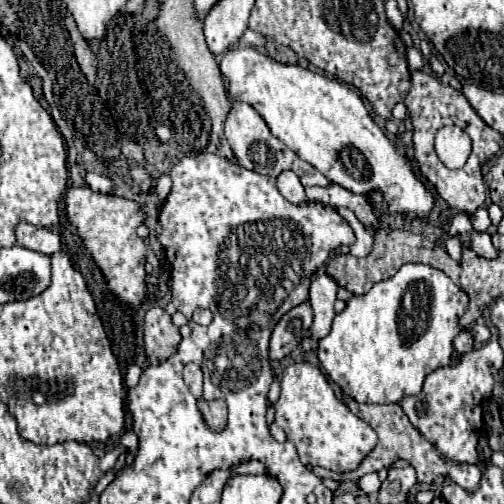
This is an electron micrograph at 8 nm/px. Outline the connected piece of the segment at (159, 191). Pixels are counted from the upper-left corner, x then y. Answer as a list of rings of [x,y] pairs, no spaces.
[[[164,174],[158,178],[157,184],[154,188],[154,192],[158,196],[160,202],[164,202],[166,196],[170,193],[172,187],[172,181],[169,174]]]

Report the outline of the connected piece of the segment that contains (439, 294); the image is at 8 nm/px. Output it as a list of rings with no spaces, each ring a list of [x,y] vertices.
[[[410,262],[410,264],[404,264],[392,278],[374,284],[374,286],[370,288],[370,292],[366,292],[364,296],[352,296],[352,298],[348,300],[346,308],[344,308],[340,314],[336,314],[330,334],[320,340],[320,346],[318,346],[318,360],[320,360],[322,368],[324,368],[324,372],[326,372],[348,396],[352,396],[356,402],[368,402],[368,404],[396,404],[396,402],[400,402],[400,400],[406,398],[406,396],[420,394],[420,388],[422,388],[424,378],[426,378],[432,370],[436,370],[436,368],[440,368],[440,366],[448,366],[448,364],[452,362],[452,352],[454,352],[454,346],[452,346],[452,344],[454,344],[454,338],[456,338],[458,332],[460,332],[460,324],[458,324],[458,322],[460,322],[460,318],[464,316],[466,308],[468,308],[468,296],[466,296],[466,292],[460,290],[442,270],[436,270],[436,268],[428,266],[428,264],[412,264],[412,262]]]

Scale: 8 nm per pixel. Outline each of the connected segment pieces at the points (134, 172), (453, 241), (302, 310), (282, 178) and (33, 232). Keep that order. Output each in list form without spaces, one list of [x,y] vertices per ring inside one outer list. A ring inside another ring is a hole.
[[[132,168],[130,170],[130,176],[132,176],[132,180],[134,180],[134,184],[140,188],[140,192],[146,192],[148,190],[148,186],[152,188],[152,180],[150,180],[150,176],[148,176],[148,172],[144,170],[144,168]]]
[[[452,237],[446,241],[445,245],[446,245],[446,251],[449,254],[449,256],[453,260],[460,262],[462,255],[462,247],[460,240],[456,237]]]
[[[304,302],[286,312],[272,332],[270,360],[282,360],[284,356],[288,356],[308,334],[310,326],[312,326],[310,302]]]
[[[284,170],[280,176],[278,176],[278,190],[284,198],[288,198],[290,202],[306,202],[306,194],[304,194],[304,188],[298,180],[298,176],[292,172],[292,170]]]
[[[22,222],[20,226],[16,226],[16,238],[18,238],[20,246],[36,250],[46,256],[52,256],[52,254],[58,254],[64,250],[60,234],[50,228],[38,228],[38,226]]]

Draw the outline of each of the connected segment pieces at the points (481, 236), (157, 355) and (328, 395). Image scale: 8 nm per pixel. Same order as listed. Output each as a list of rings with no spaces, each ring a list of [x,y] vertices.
[[[472,232],[470,242],[472,242],[472,250],[476,250],[480,256],[496,258],[496,250],[492,246],[492,240],[490,240],[488,232]]]
[[[152,308],[146,314],[146,326],[144,326],[144,342],[146,342],[146,354],[152,360],[166,360],[170,358],[182,336],[178,334],[178,326],[172,324],[172,318],[162,308]]]
[[[294,362],[286,366],[280,378],[280,400],[276,402],[276,424],[286,432],[286,438],[294,442],[300,462],[310,466],[322,466],[332,472],[354,470],[364,454],[376,446],[376,432],[364,420],[354,416],[348,406],[336,398],[334,388],[310,362]]]

